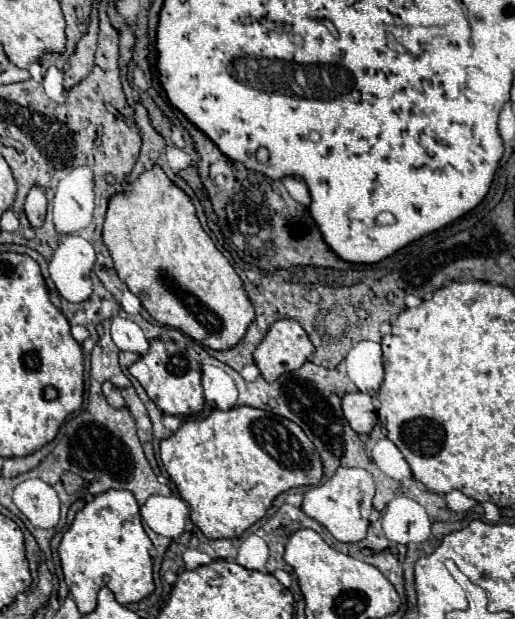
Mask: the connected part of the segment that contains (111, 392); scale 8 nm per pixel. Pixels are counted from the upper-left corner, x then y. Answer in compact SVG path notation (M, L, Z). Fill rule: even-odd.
M104 382L104 384L102 384L102 392L104 392L104 396L106 396L106 400L108 400L108 404L110 404L112 408L124 406L124 398L122 398L120 390L118 390L114 384Z

